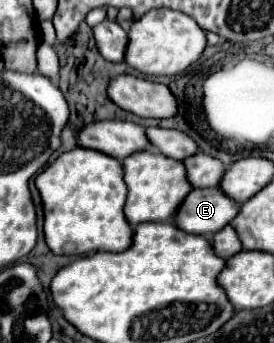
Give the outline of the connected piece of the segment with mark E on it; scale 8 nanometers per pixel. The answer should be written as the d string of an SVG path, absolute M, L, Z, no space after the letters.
M192 190L180 210L176 210L174 224L182 232L210 236L222 226L230 224L230 220L238 214L236 202L226 198L226 194L216 190Z

